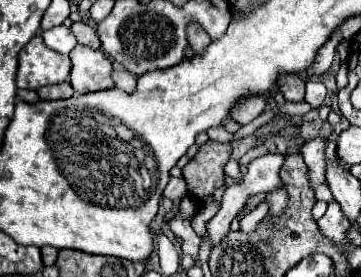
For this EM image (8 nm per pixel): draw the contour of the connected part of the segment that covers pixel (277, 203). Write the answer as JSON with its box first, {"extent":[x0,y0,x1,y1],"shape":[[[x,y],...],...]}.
{"extent":[267,188,287,216],"shape":[[[279,188],[279,192],[267,194],[267,200],[271,204],[271,210],[267,216],[279,216],[283,212],[283,208],[287,206],[287,192],[283,188]]]}

